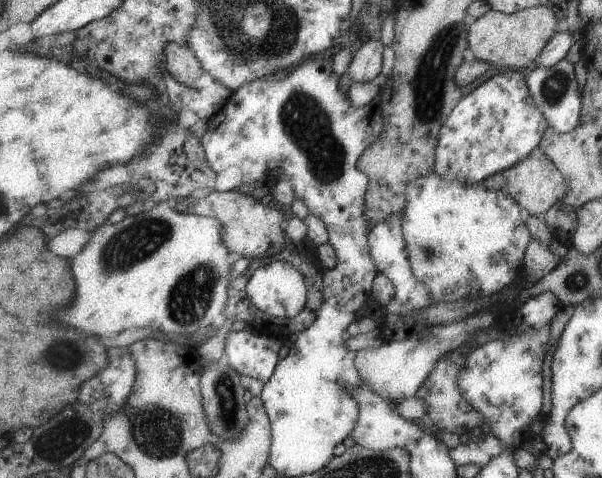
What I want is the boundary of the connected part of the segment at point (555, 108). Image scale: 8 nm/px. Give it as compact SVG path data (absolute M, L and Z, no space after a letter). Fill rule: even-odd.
M564 58L549 67L532 66L525 72L525 81L528 90L532 92L535 105L545 116L545 121L553 131L565 133L578 124L581 92L574 77L573 63Z

